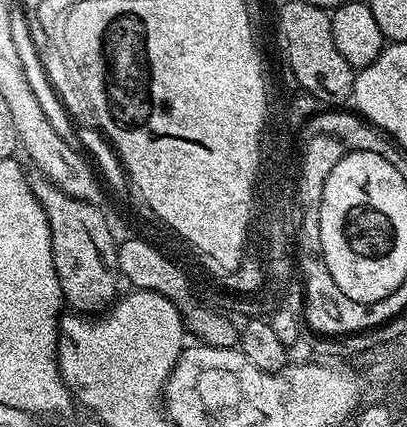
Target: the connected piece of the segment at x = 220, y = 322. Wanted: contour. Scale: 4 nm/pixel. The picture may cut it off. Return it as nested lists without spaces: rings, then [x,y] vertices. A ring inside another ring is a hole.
[[[122,240],[118,242],[118,272],[123,279],[126,278],[131,283],[131,287],[139,290],[151,290],[160,296],[164,296],[168,300],[172,300],[178,306],[178,311],[181,312],[183,323],[190,331],[198,336],[197,338],[203,345],[216,347],[235,347],[238,343],[239,329],[237,325],[229,318],[208,314],[200,308],[196,308],[196,304],[190,300],[188,290],[184,286],[184,278],[174,266],[167,265],[159,254],[154,250],[147,249],[146,245],[140,242],[127,242]]]

